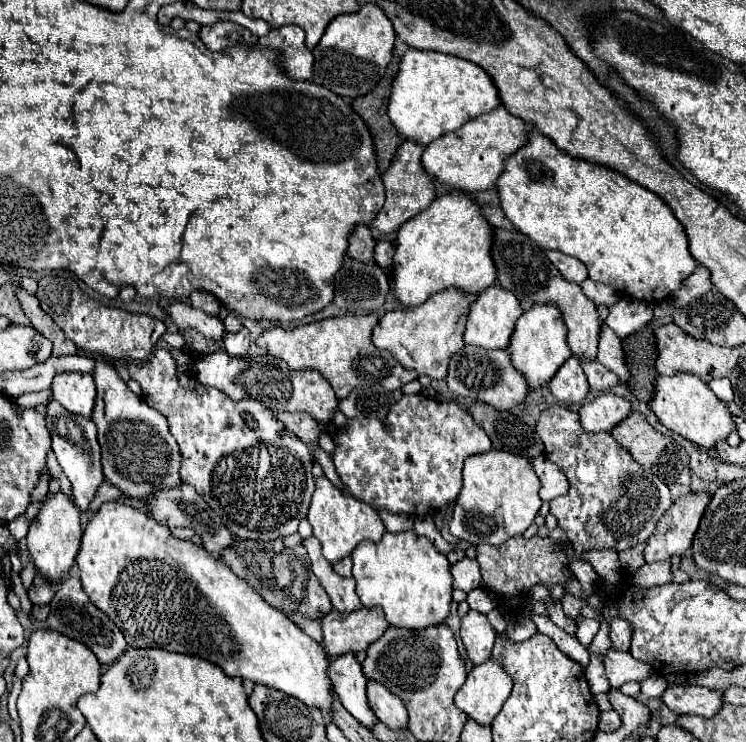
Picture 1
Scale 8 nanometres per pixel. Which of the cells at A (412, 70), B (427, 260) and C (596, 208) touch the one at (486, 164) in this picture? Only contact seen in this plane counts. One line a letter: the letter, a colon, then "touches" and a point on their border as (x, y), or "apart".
A: touches (462, 125)
B: touches (463, 191)
C: touches (509, 154)

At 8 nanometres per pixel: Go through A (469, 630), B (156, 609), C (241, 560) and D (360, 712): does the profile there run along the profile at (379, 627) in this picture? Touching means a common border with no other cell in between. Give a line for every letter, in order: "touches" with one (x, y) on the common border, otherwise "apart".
A: apart
B: touches (324, 651)
C: touches (324, 614)
D: touches (343, 654)

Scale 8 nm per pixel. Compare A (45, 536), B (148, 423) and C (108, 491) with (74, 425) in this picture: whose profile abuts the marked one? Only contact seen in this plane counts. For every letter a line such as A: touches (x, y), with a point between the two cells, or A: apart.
A: touches (75, 504)
B: touches (99, 447)
C: touches (93, 496)

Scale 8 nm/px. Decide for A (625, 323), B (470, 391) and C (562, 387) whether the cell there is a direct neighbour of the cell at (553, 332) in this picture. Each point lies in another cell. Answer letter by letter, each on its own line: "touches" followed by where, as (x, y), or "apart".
A: apart
B: touches (517, 370)
C: touches (557, 370)

